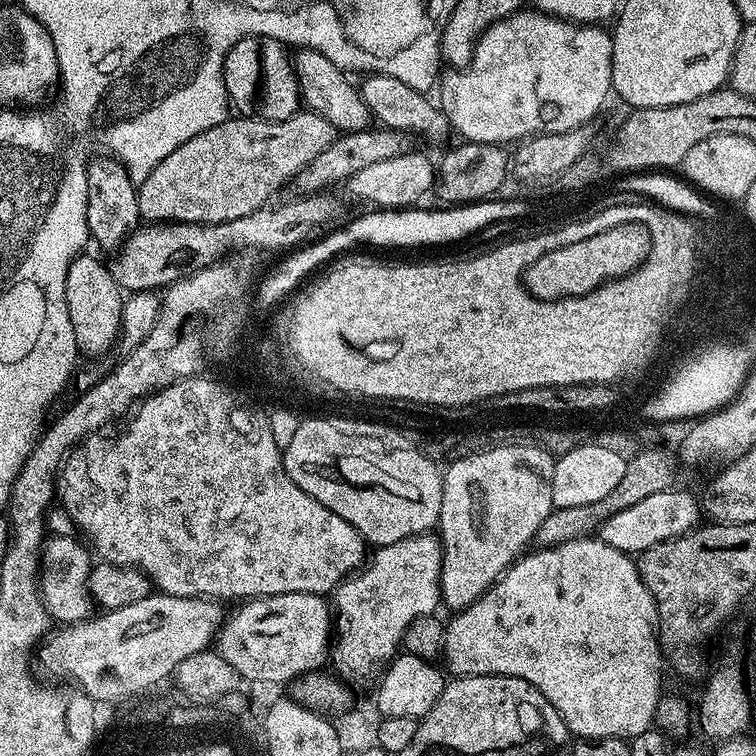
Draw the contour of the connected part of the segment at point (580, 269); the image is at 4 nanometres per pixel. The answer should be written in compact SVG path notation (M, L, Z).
M616 224L613 228L607 228L602 234L594 234L591 242L562 246L558 250L542 254L542 258L538 258L525 270L522 283L528 289L528 294L535 296L537 300L564 300L567 296L585 296L608 281L616 280L628 272L634 272L648 257L649 245L640 244L640 240L648 239L648 230L643 224Z

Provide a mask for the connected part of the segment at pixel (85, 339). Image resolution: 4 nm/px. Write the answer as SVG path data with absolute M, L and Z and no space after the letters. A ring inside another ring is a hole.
M88 255L77 256L66 274L66 310L70 314L70 326L74 326L77 349L83 355L85 352L88 356L100 356L113 351L121 334L120 317L124 315L126 296L116 283L111 267Z

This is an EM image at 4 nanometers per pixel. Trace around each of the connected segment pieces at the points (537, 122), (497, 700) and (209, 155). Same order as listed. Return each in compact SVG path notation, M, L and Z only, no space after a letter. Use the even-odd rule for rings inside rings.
M517 10L505 20L499 20L489 26L481 33L479 40L476 41L476 50L470 64L463 70L452 70L445 75L442 80L442 87L439 89L440 97L438 103L448 116L449 123L453 129L458 128L466 137L467 141L474 144L493 144L504 146L507 140L523 141L531 138L537 133L557 133L574 130L583 124L595 121L596 115L600 112L600 107L604 104L604 99L612 92L612 38L603 27L594 24L574 24L567 18L561 18L556 14L549 14L539 10L524 12Z
M474 675L455 677L445 683L442 694L434 706L422 717L426 730L456 732L462 728L462 742L450 742L463 750L495 748L524 739L534 732L547 732L553 739L559 739L568 731L564 719L538 689L524 679L513 676ZM446 724L446 726L430 726ZM462 724L462 726L448 726Z
M300 110L280 123L261 118L232 119L221 119L210 130L190 138L190 142L182 142L174 154L162 158L162 162L139 184L134 208L148 219L145 221L206 225L254 214L271 201L268 199L275 188L282 187L284 180L291 181L303 168L310 166L310 162L327 150L338 136L337 129L325 116L311 110Z

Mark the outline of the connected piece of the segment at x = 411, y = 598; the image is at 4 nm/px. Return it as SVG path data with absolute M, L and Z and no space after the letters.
M435 535L411 536L402 542L377 547L373 552L376 553L373 556L371 553L370 559L359 571L336 585L334 589L334 597L336 596L336 604L334 600L334 632L336 637L330 648L330 657L332 656L333 666L337 668L335 671L341 677L346 676L354 680L370 675L380 663L383 665L385 662L391 661L397 655L405 633L413 627L415 620L420 616L433 615L437 611L436 604L438 608L441 603L440 571L442 570L444 549L441 541Z

